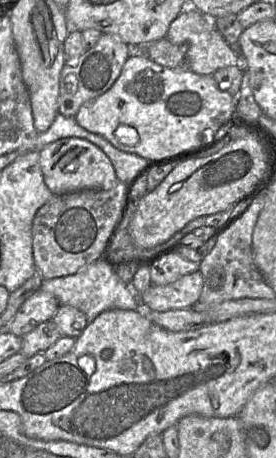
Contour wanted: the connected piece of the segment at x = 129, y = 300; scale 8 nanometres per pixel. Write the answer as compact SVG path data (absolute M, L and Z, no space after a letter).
M104 257L89 263L75 274L43 279L40 289L54 295L60 305L71 305L84 312L88 323L104 311L137 310L139 306L139 298L132 291L132 282L125 284L117 275L115 266Z

